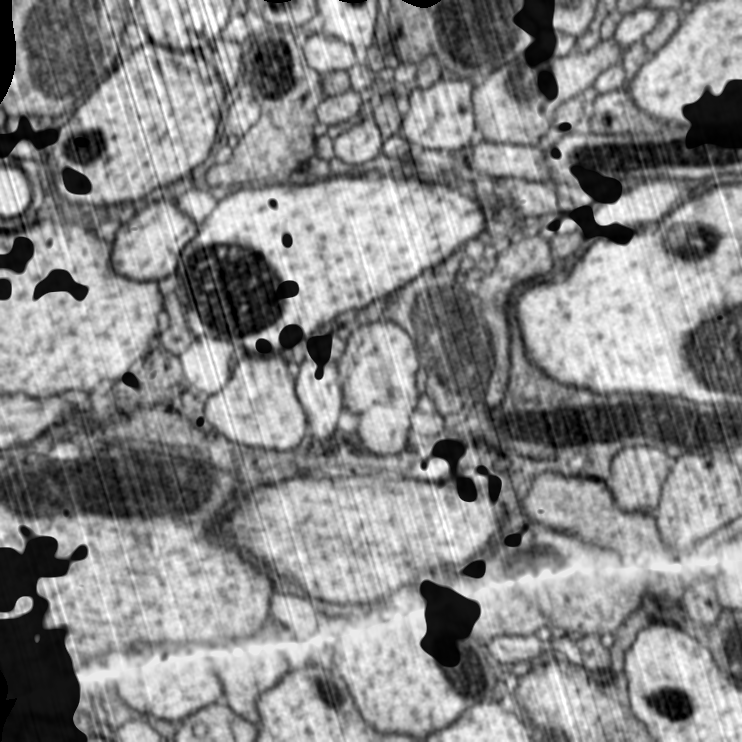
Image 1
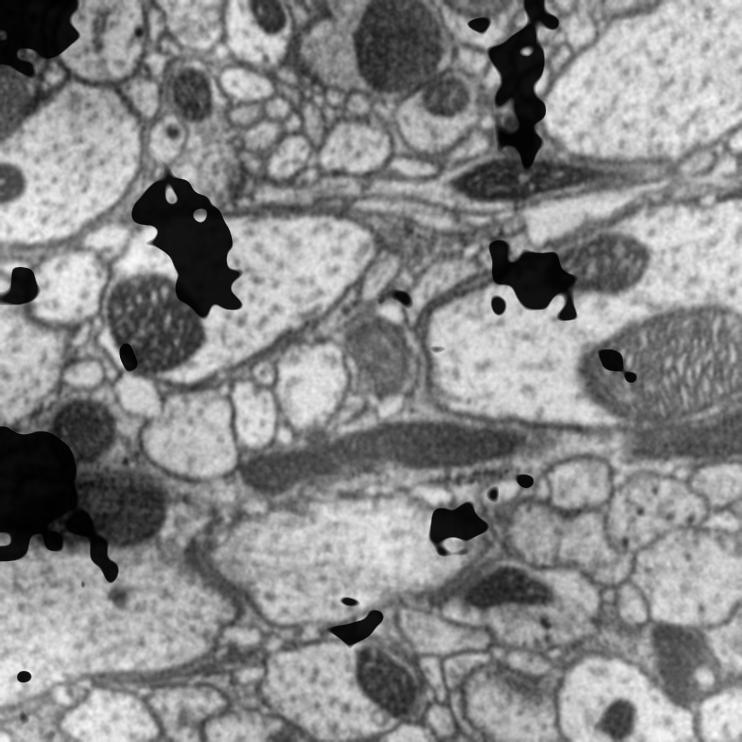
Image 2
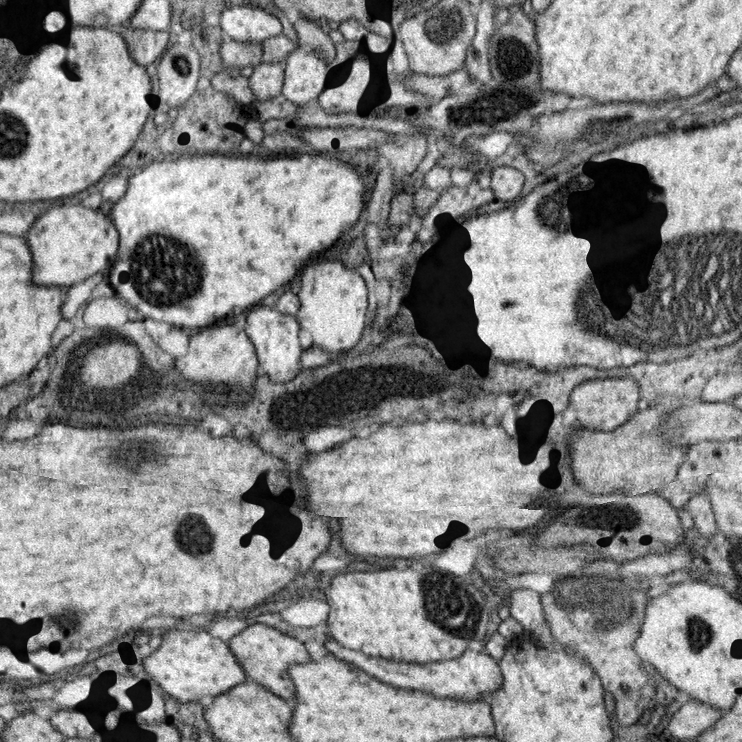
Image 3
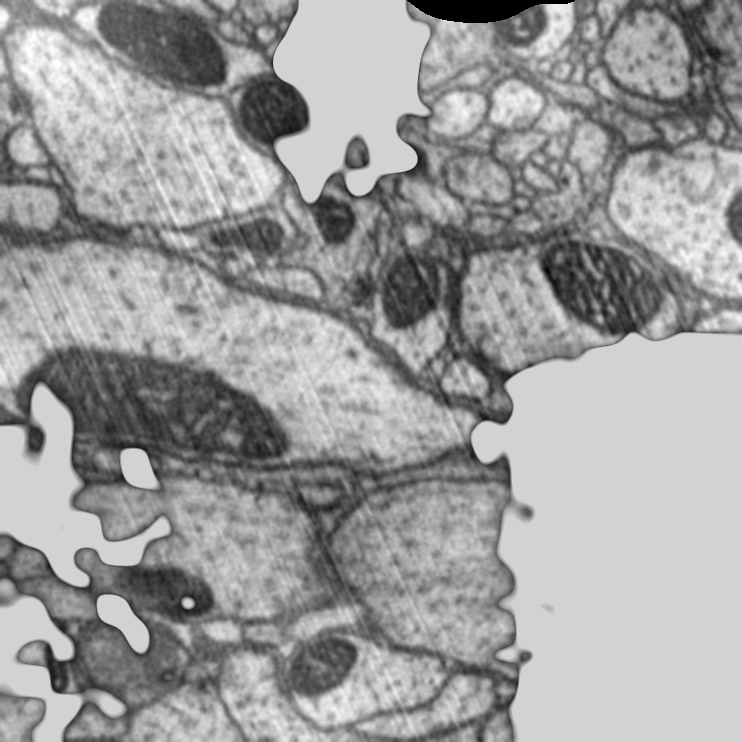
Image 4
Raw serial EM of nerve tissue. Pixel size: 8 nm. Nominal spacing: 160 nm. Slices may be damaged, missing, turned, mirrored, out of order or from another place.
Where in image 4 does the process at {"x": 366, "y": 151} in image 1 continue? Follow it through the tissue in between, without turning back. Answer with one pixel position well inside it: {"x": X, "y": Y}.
{"x": 454, "y": 115}

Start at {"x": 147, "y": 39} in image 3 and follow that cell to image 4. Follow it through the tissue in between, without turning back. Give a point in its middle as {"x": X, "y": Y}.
{"x": 638, "y": 132}

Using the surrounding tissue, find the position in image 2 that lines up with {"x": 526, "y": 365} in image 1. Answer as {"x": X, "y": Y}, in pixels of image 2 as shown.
{"x": 453, "y": 385}

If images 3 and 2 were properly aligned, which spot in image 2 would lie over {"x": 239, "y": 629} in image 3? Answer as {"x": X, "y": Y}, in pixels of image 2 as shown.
{"x": 178, "y": 691}

